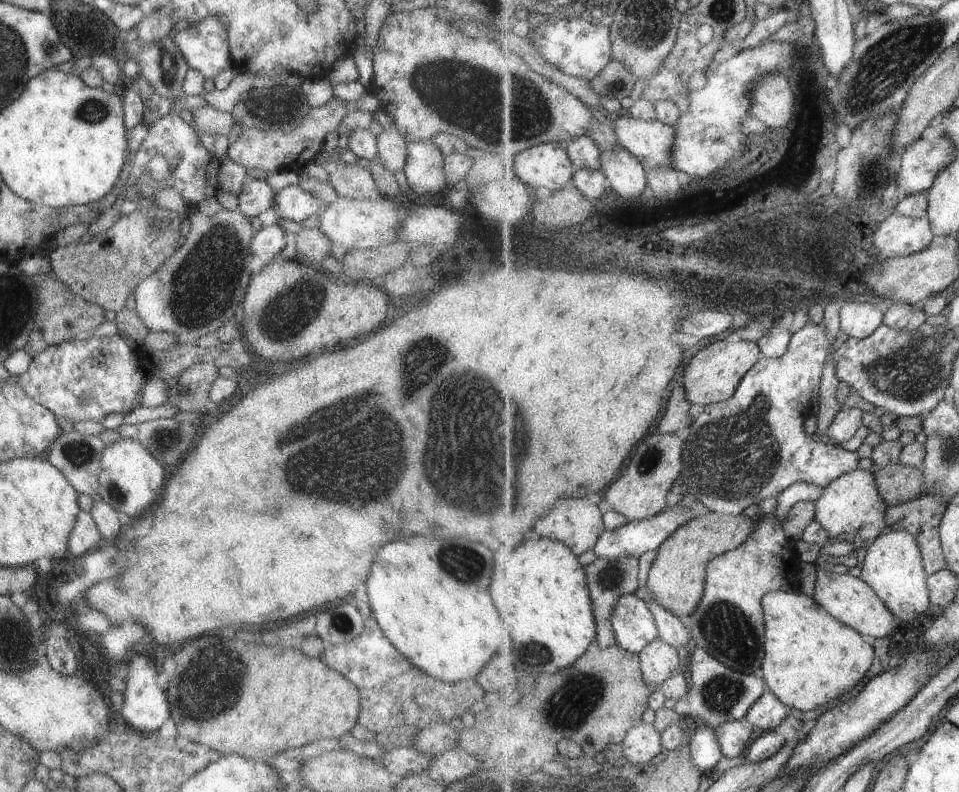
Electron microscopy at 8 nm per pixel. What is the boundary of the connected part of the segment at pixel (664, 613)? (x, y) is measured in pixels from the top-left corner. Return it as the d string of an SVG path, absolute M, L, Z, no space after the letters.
M651 592L648 597L651 597L649 604L658 623L659 639L675 648L692 647L692 634L687 622L666 609Z

